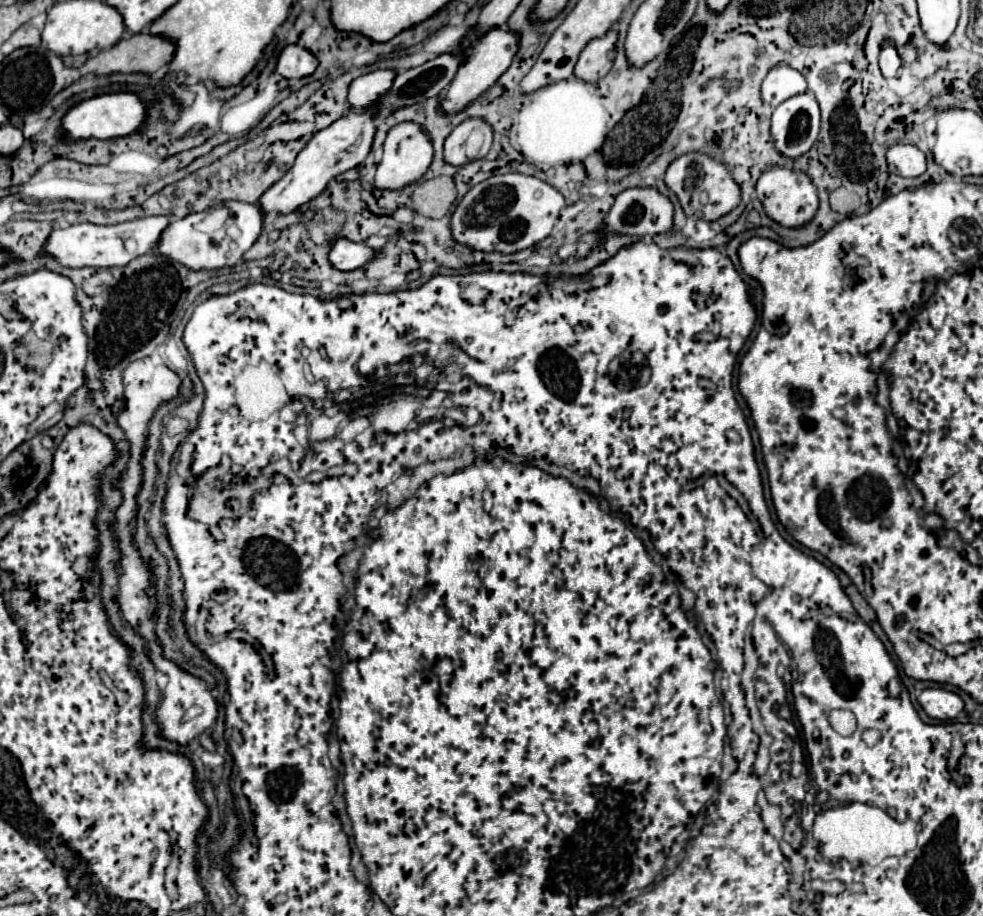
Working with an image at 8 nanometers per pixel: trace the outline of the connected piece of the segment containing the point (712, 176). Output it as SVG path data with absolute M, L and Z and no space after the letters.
M689 152L673 160L665 172L665 184L677 194L687 218L695 220L717 220L731 212L741 200L739 184L731 178L729 166L713 156L707 156L705 152Z

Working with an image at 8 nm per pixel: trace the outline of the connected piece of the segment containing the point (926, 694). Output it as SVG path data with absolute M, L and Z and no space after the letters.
M927 688L917 700L929 718L943 722L953 720L963 710L963 700L955 692L947 692L943 688Z

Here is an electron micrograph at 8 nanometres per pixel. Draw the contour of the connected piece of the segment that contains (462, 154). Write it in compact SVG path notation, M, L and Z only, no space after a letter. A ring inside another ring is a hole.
M467 118L467 122L461 122L445 140L445 162L453 164L453 166L463 166L467 162L471 162L473 158L483 158L493 142L493 128L483 120L483 118ZM479 128L483 132L483 144L477 152L477 156L469 156L469 136L471 132Z

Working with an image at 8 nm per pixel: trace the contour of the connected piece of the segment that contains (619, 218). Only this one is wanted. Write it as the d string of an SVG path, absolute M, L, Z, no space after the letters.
M627 188L623 190L613 208L609 210L605 218L605 230L607 232L619 232L619 234L637 234L637 236L655 236L661 232L669 232L673 226L673 204L671 200L661 194L657 188Z

